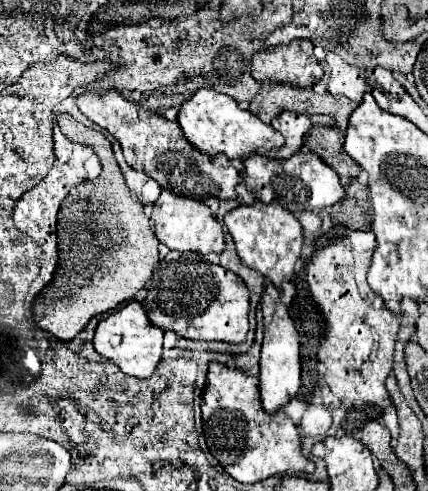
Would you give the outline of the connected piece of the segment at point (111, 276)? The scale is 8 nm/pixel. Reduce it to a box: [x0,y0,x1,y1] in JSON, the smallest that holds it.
[33,114,159,340]

